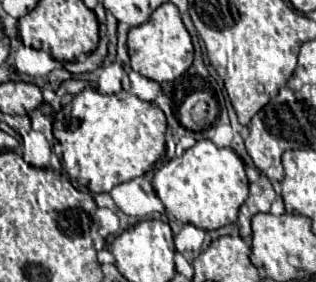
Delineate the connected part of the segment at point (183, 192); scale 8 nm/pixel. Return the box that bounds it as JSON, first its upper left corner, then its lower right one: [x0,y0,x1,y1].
[152,139,248,231]

